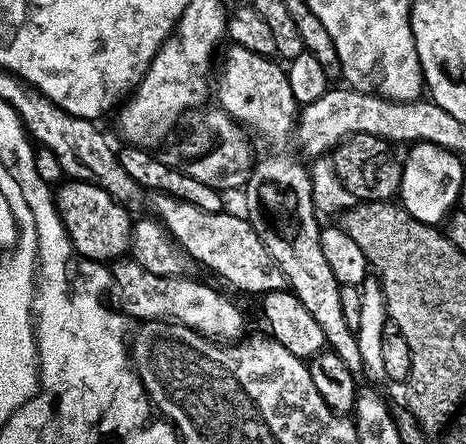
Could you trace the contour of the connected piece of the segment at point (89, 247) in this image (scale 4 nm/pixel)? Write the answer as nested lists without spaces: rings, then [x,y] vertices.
[[[66,179],[56,185],[55,203],[73,249],[79,256],[94,262],[112,262],[122,259],[128,253],[130,209],[115,198],[111,198],[107,190],[95,186],[89,180]]]

